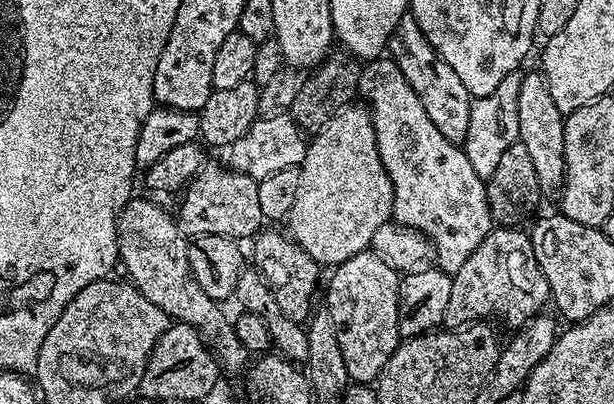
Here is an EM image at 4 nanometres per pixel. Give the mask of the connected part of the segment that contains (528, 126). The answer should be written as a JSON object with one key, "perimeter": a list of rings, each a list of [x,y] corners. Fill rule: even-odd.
{"perimeter":[[[539,71],[526,72],[521,80],[520,92],[518,92],[518,116],[519,134],[518,141],[528,148],[529,155],[533,159],[533,167],[536,168],[536,176],[539,177],[539,186],[544,192],[561,191],[562,182],[566,179],[566,165],[564,164],[564,116],[553,103],[552,94],[548,91],[545,78]]]}

